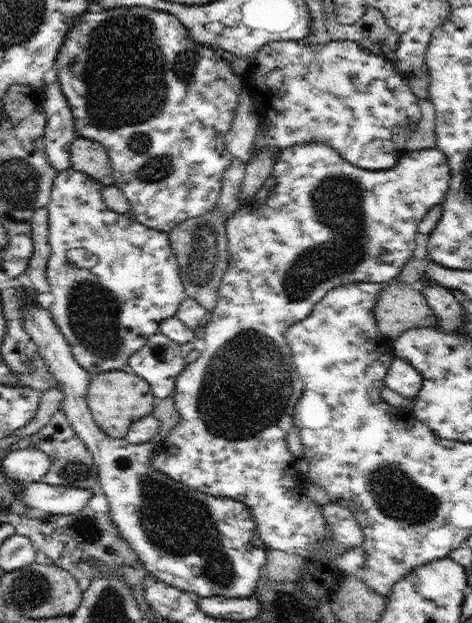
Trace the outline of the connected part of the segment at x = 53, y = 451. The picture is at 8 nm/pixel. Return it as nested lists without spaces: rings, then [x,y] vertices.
[[[63,408],[55,411],[45,427],[30,438],[30,447],[40,449],[50,457],[50,468],[44,475],[43,481],[49,485],[79,489],[92,489],[98,486],[98,469],[93,456],[85,445],[85,442],[77,435],[73,427],[71,427],[71,422]]]

